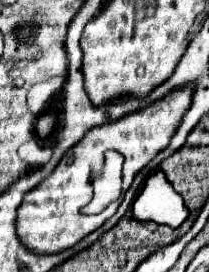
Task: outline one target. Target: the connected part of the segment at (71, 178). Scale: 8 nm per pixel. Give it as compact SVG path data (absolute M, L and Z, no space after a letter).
M185 83L173 91L169 91L165 97L157 99L155 103L123 115L117 121L105 123L101 127L95 127L77 143L77 147L71 147L55 171L43 179L33 191L25 193L25 199L17 213L17 235L29 247L37 253L59 253L63 249L73 247L83 237L99 229L109 217L115 215L121 201L113 201L103 213L99 215L83 215L77 213L83 205L91 199L91 179L103 169L105 163L105 151L113 149L125 155L125 171L123 171L123 187L127 189L133 181L133 177L161 151L169 145L173 131L177 131L183 115L189 111L193 101L193 83Z

